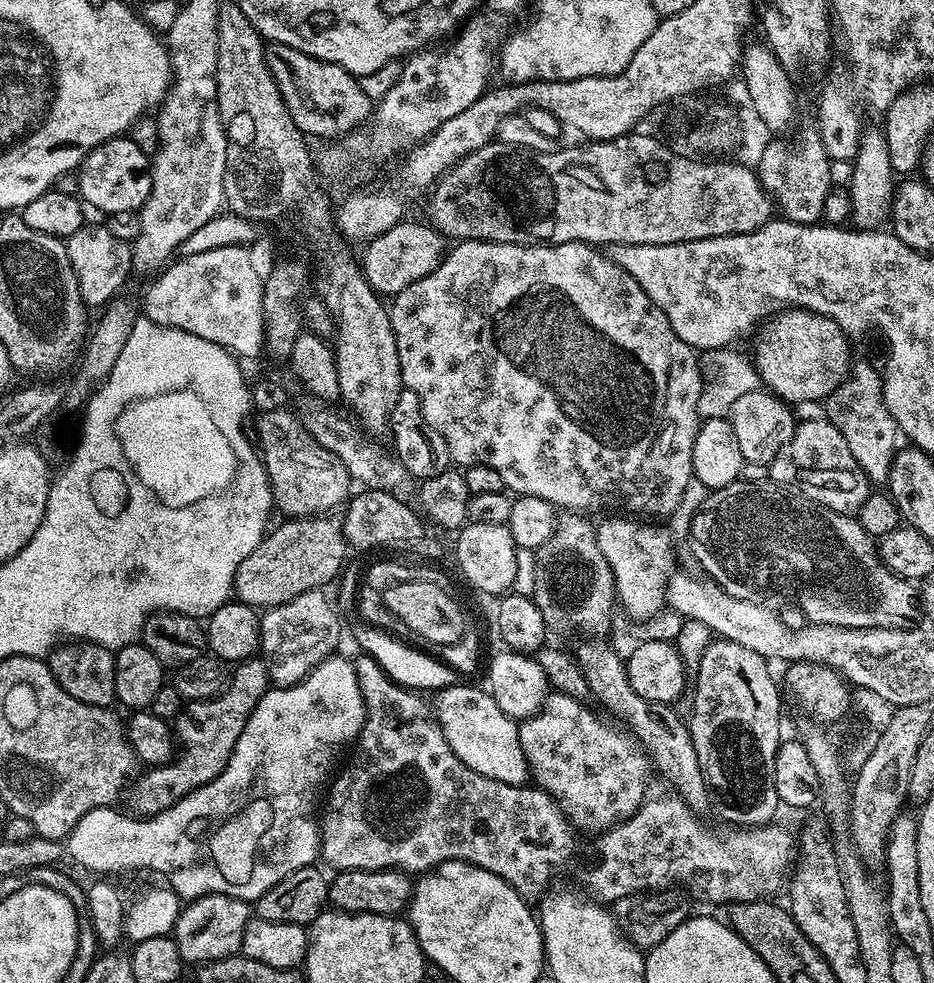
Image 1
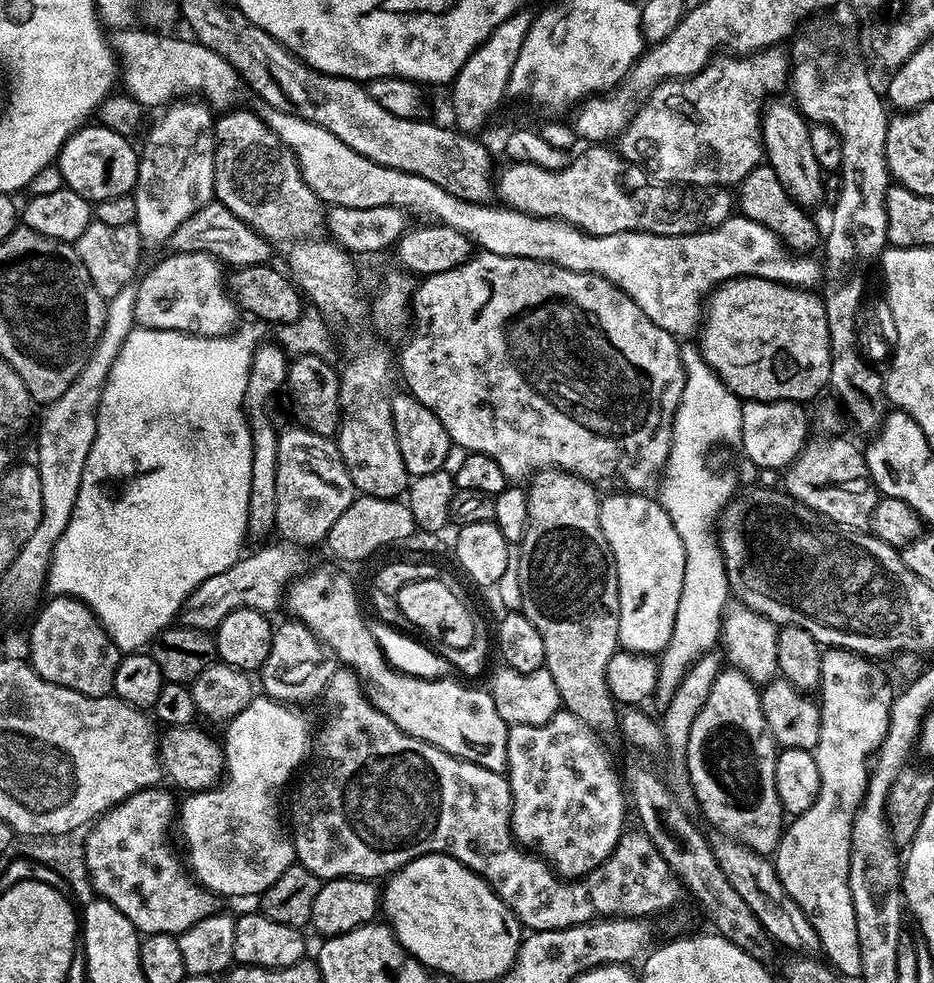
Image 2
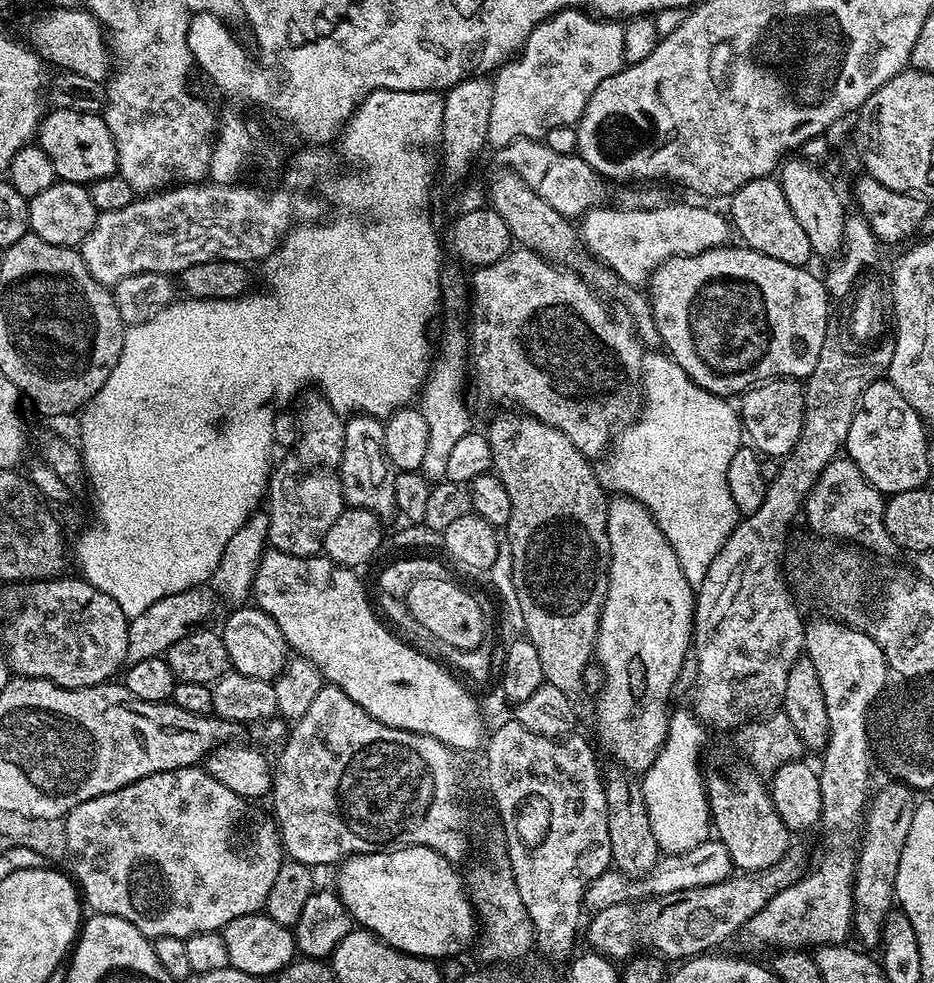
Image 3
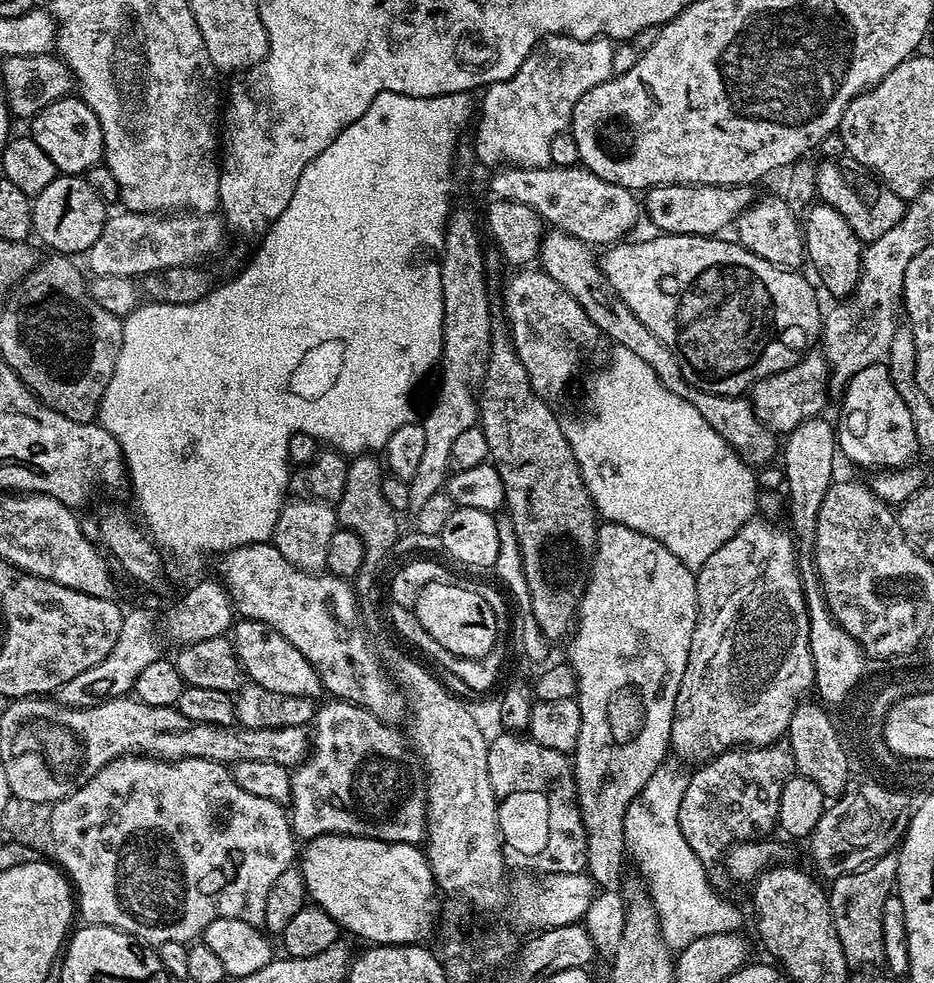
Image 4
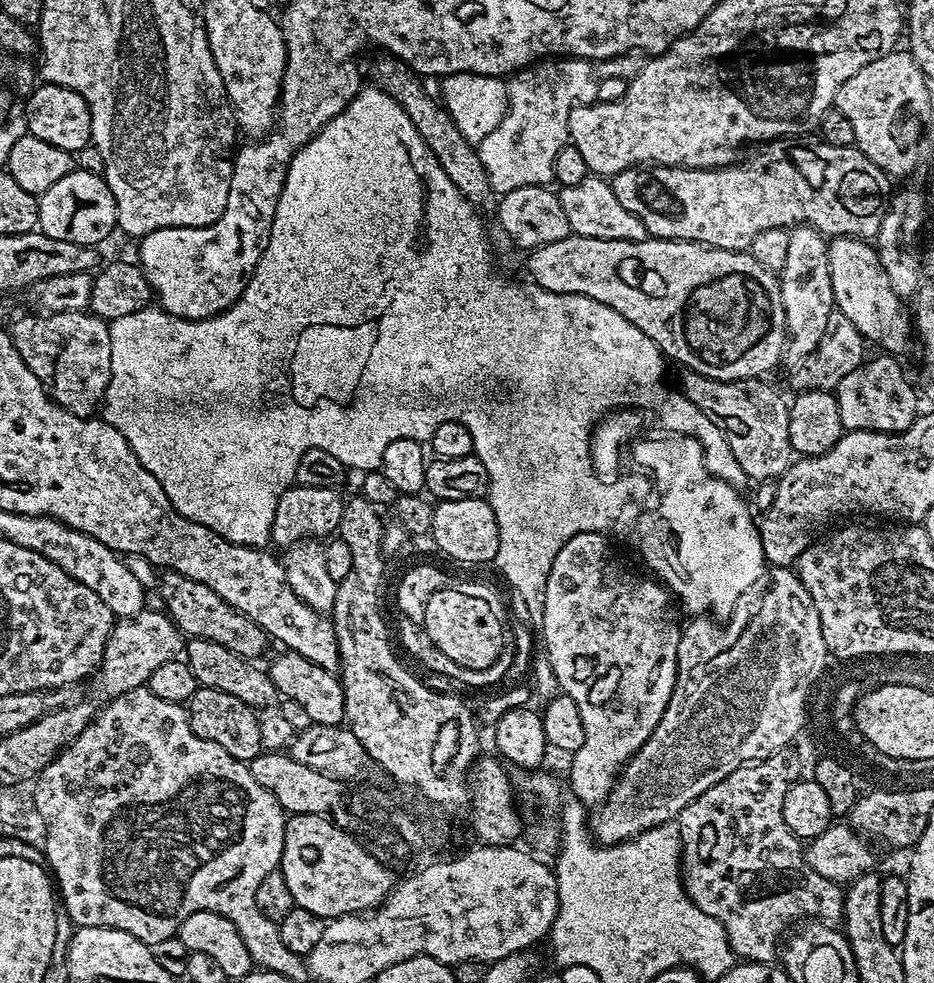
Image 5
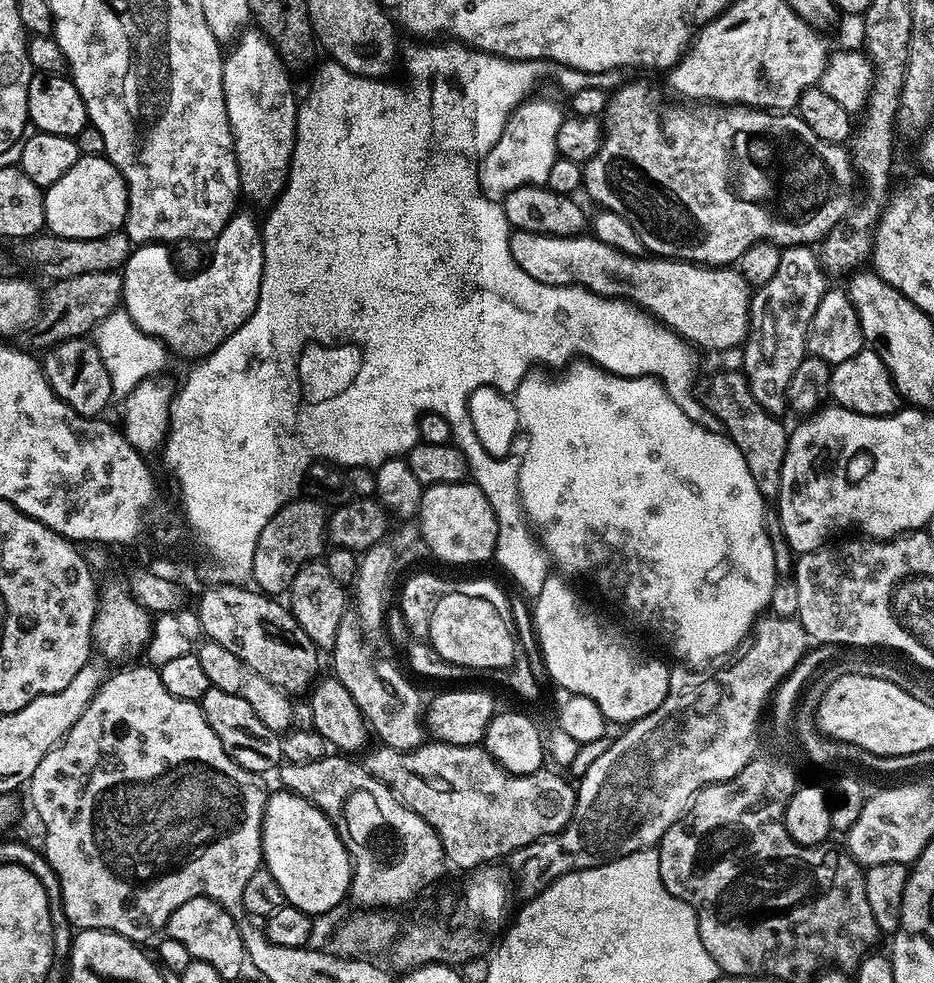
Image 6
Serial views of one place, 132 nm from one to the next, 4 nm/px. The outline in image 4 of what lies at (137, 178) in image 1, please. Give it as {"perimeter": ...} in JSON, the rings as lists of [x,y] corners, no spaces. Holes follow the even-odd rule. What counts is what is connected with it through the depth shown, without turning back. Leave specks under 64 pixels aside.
{"perimeter":[[[75,95],[62,97],[46,105],[36,116],[30,120],[30,135],[42,150],[54,162],[57,173],[84,174],[104,158],[104,139],[99,118],[90,110],[90,106],[83,98]]]}

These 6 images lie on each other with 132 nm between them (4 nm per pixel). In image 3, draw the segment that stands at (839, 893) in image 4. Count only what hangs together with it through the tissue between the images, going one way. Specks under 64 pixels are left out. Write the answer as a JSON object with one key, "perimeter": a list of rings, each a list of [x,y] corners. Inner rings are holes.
{"perimeter":[[[901,782],[891,783],[877,792],[875,789],[867,805],[862,832],[868,837],[860,852],[858,848],[856,873],[852,876],[852,936],[857,940],[855,943],[864,950],[880,947],[886,914],[893,911],[896,899],[896,879],[898,862],[902,862],[902,846],[906,846],[906,834],[910,834],[910,822],[914,822],[918,803],[913,789]]]}

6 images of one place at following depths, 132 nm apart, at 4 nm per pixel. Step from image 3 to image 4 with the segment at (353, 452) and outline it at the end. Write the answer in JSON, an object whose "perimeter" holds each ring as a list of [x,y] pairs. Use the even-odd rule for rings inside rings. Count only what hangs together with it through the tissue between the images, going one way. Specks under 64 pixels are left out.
{"perimeter":[[[361,454],[355,457],[348,465],[346,486],[339,500],[334,504],[339,527],[348,528],[354,534],[358,534],[358,538],[362,538],[364,565],[360,573],[354,577],[355,591],[360,594],[371,590],[372,579],[376,576],[376,567],[379,566],[380,560],[393,555],[392,547],[402,535],[402,528],[396,521],[398,513],[386,502],[385,495],[382,494],[384,478],[381,461],[375,455]]]}

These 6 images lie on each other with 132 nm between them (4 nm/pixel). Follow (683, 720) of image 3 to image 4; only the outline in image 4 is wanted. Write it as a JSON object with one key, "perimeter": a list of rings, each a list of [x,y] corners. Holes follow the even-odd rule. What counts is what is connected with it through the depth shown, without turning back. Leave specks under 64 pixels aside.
{"perimeter":[[[660,767],[628,807],[628,813],[624,819],[624,838],[631,863],[632,860],[636,863],[641,877],[648,876],[644,878],[646,878],[650,898],[656,907],[656,913],[660,916],[660,932],[664,936],[664,941],[668,943],[669,948],[679,950],[685,948],[690,942],[694,942],[694,938],[706,938],[706,934],[740,932],[743,929],[744,916],[730,901],[723,900],[712,889],[712,884],[708,881],[709,869],[698,858],[698,854],[690,850],[686,838],[682,838],[678,810],[682,806],[682,794],[688,785],[688,776],[680,773],[676,768],[668,767]]]}

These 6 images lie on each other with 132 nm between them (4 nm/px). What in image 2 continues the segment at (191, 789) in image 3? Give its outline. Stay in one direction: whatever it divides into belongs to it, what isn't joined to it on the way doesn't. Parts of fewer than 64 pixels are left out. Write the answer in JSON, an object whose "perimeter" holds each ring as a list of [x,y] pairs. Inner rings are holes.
{"perimeter":[[[153,786],[151,788],[144,788],[141,792],[136,792],[133,796],[128,796],[124,800],[120,801],[119,804],[116,804],[112,808],[109,808],[107,812],[105,812],[102,816],[100,816],[99,819],[97,819],[95,823],[93,823],[91,827],[87,829],[87,832],[89,831],[88,837],[86,838],[83,837],[82,840],[82,843],[84,845],[84,857],[86,858],[86,866],[88,867],[88,878],[90,881],[91,891],[93,890],[96,891],[93,893],[95,893],[95,895],[99,897],[99,899],[105,900],[106,902],[110,902],[114,906],[118,906],[118,910],[122,910],[122,914],[126,914],[126,918],[130,918],[130,922],[132,923],[132,925],[136,927],[136,931],[141,934],[151,934],[153,932],[171,932],[173,934],[179,934],[185,932],[185,930],[188,929],[190,926],[194,926],[194,922],[202,922],[202,918],[206,918],[211,914],[211,912],[217,911],[218,908],[218,904],[216,904],[218,903],[218,897],[216,893],[209,892],[207,888],[202,887],[202,885],[200,885],[195,879],[193,879],[191,875],[189,875],[189,873],[186,871],[185,865],[182,863],[181,857],[178,855],[178,852],[177,852],[178,857],[176,857],[176,852],[174,849],[172,849],[171,842],[168,841],[168,835],[170,835],[171,832],[173,835],[174,821],[177,819],[177,816],[178,816],[178,800],[175,800],[175,798],[172,797],[171,794],[168,793],[166,789],[164,789],[164,786]]]}

